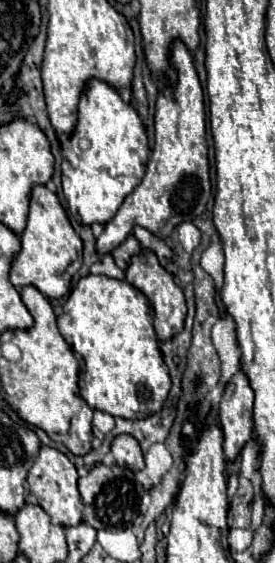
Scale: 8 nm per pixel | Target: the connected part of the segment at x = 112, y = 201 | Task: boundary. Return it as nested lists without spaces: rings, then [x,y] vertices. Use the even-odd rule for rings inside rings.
[[[90,79],[82,91],[80,105],[78,105],[78,123],[70,135],[70,151],[78,157],[76,163],[64,161],[62,163],[62,189],[66,203],[70,207],[72,217],[82,223],[82,225],[92,225],[92,223],[108,223],[118,207],[122,205],[124,197],[134,191],[134,187],[142,181],[142,175],[146,171],[146,161],[148,161],[148,137],[146,129],[140,121],[140,115],[132,105],[128,105],[118,89],[112,85],[100,81],[100,79]]]

